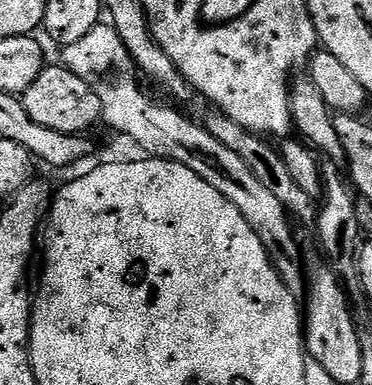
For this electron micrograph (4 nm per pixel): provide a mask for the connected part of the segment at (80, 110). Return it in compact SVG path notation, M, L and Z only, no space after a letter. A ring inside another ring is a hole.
M44 66L41 74L33 78L33 84L21 93L21 99L25 106L25 114L29 114L33 122L66 136L90 133L90 128L95 123L100 123L103 114L101 100L97 98L93 86L89 86L85 78L77 78L77 74L62 66Z

